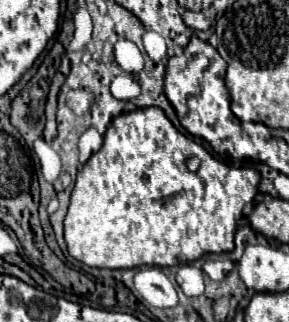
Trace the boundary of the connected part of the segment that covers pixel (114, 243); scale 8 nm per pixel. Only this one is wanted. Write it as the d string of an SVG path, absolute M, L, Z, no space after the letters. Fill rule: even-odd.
M138 108L134 112L128 114L120 114L118 118L112 120L112 124L108 126L106 134L104 134L104 144L98 152L94 152L90 156L90 160L82 166L82 170L78 172L76 178L76 186L72 190L72 198L70 198L70 208L64 220L64 238L66 238L66 246L72 258L76 258L78 262L86 264L86 266L94 266L94 268L138 268L138 266L174 266L178 262L192 262L202 258L208 252L230 252L234 250L234 234L236 234L236 226L242 218L244 206L254 201L254 196L258 192L258 182L260 182L260 172L254 168L234 167L231 164L215 158L210 154L202 144L194 142L192 138L180 134L172 122L166 118L166 114L160 108ZM188 156L198 156L202 160L202 166L198 170L198 174L192 174L184 160Z

